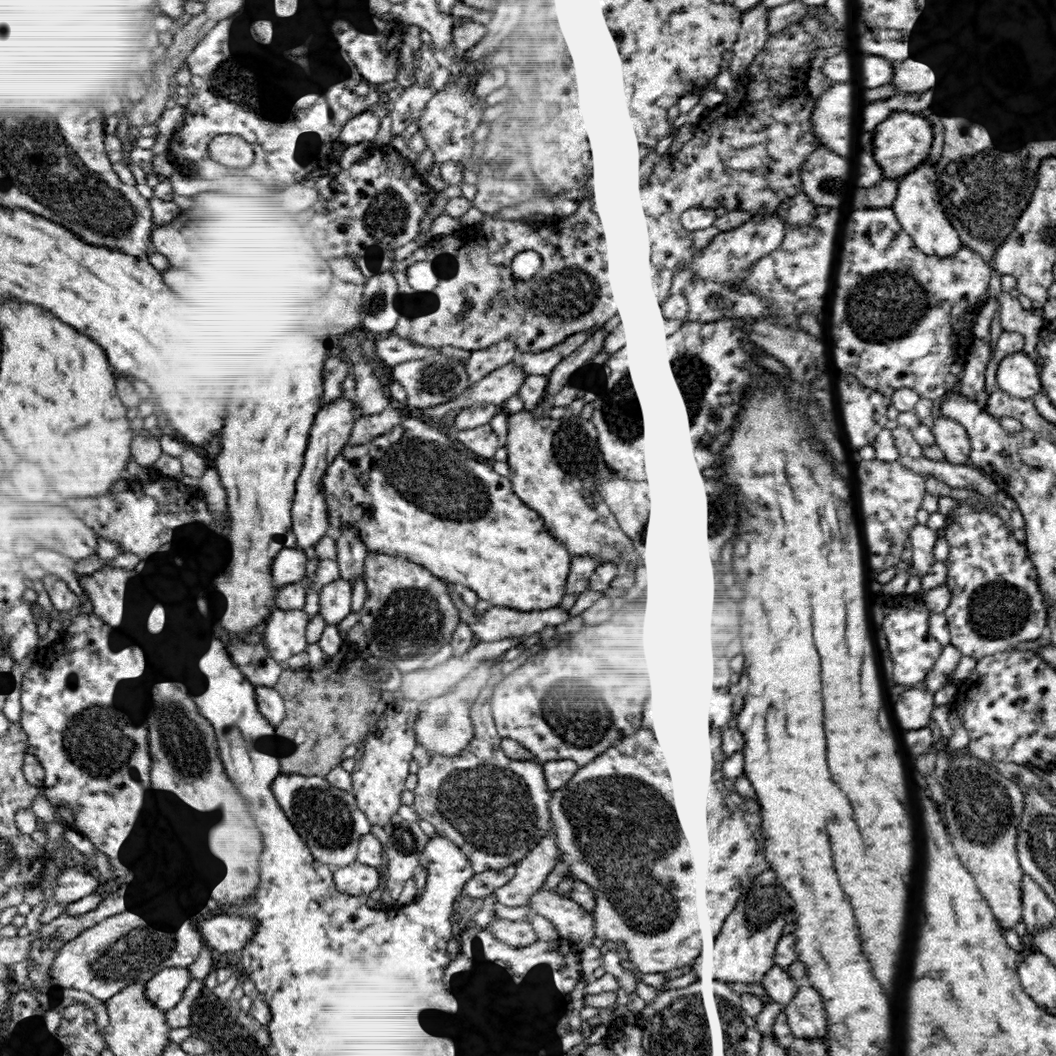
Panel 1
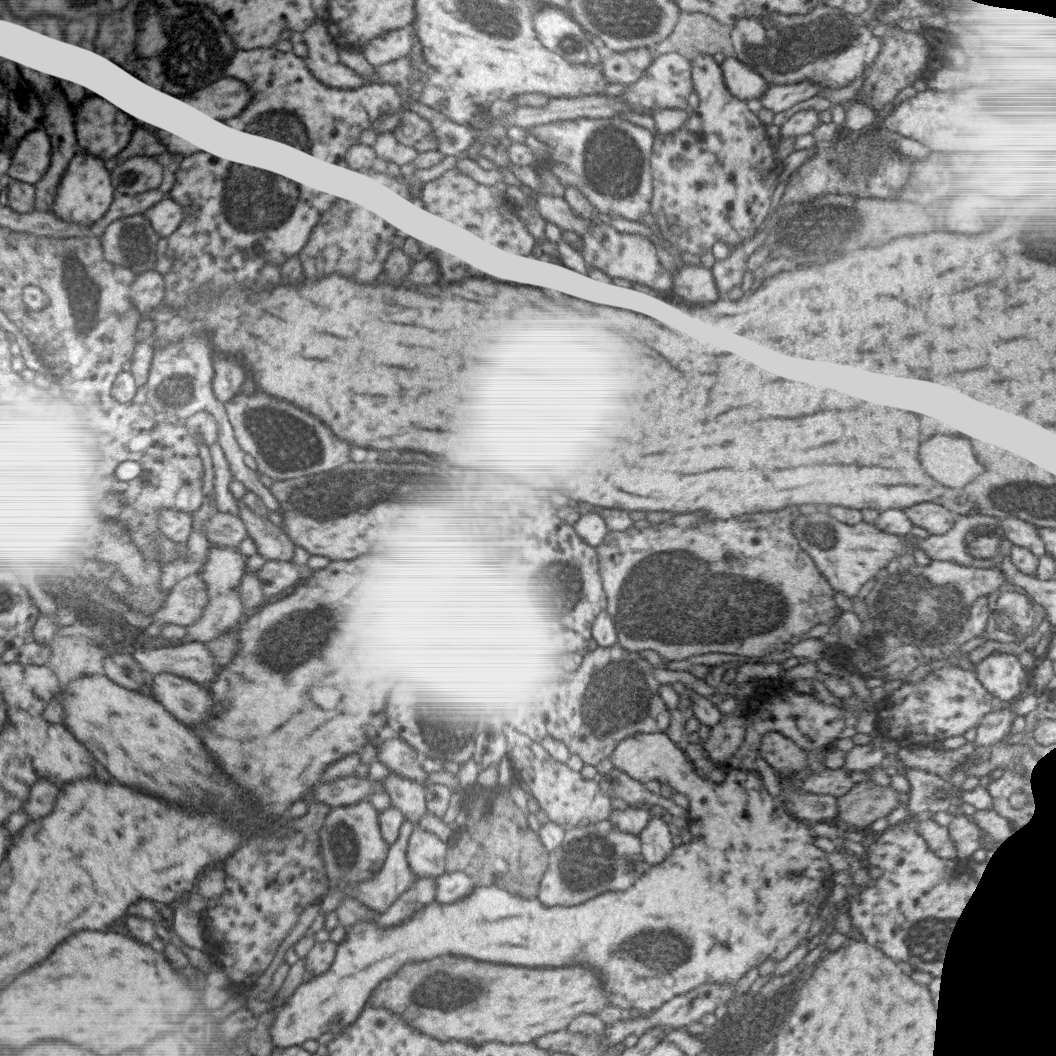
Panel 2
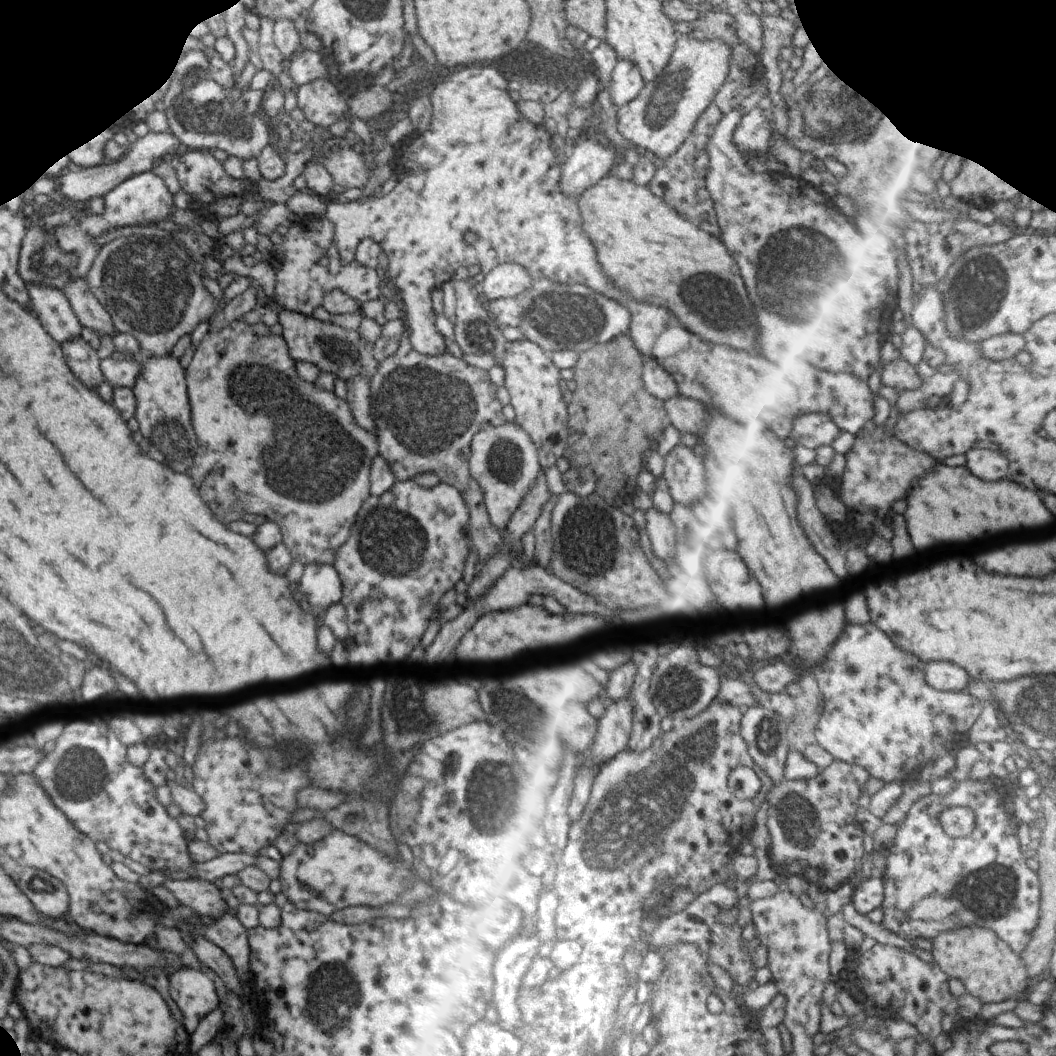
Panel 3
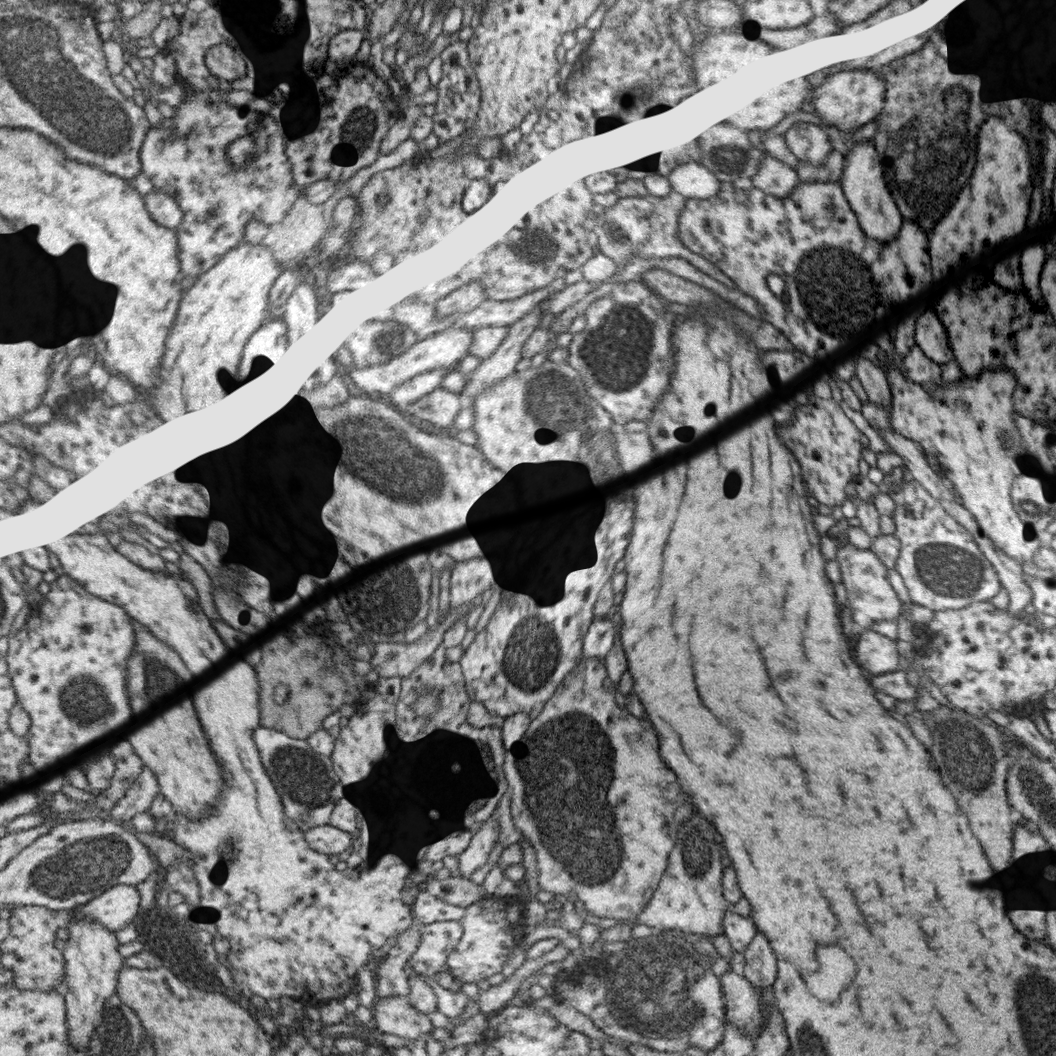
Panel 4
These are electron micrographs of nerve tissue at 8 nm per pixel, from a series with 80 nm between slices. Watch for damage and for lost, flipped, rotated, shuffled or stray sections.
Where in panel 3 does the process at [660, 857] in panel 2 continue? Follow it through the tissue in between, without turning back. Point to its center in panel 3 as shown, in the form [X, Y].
[506, 279]

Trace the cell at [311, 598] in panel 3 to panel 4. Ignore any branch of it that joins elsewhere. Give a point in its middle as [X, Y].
[599, 638]

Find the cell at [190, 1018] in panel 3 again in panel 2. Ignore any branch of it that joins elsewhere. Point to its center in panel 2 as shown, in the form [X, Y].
[385, 49]

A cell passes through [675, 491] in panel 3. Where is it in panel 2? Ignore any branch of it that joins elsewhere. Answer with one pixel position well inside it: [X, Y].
[427, 853]

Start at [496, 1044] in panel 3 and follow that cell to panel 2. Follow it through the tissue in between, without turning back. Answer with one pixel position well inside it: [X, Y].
[132, 244]

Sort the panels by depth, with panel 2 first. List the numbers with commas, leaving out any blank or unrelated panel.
2, 4, 1, 3

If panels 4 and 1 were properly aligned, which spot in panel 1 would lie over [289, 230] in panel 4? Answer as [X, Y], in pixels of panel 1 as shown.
[332, 306]

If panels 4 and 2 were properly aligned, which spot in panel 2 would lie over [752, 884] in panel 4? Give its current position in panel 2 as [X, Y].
[851, 495]

